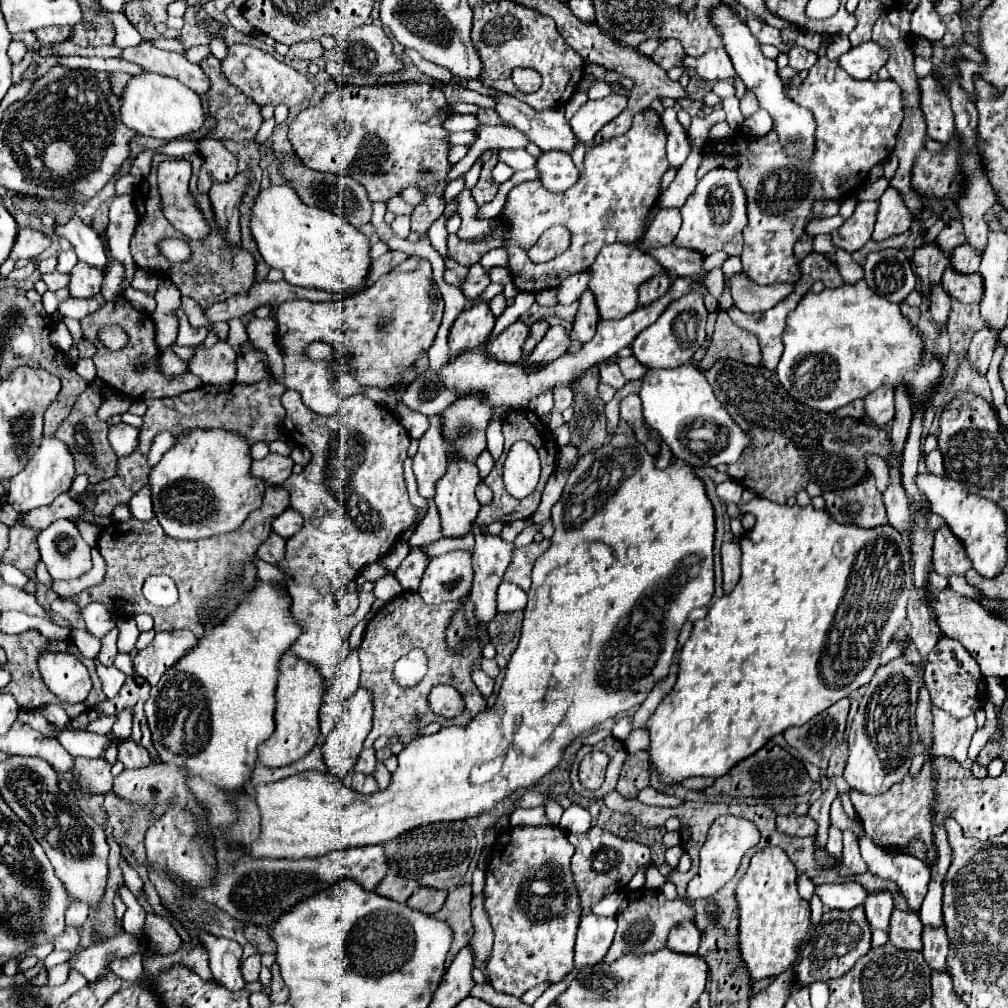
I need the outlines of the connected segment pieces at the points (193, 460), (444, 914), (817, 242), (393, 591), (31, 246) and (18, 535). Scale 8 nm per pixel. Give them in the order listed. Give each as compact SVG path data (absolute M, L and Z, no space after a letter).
M191 430L151 470L153 508L171 538L201 540L237 530L261 506L265 482L249 474L249 444L227 430Z
M457 886L453 892L449 892L443 908L435 914L435 918L449 922L451 930L453 930L453 944L451 950L447 952L447 962L445 968L449 968L449 964L453 962L455 954L465 948L473 936L473 924L471 924L471 886Z
M818 234L813 237L813 250L826 256L826 258L837 266L835 249L830 234Z
M385 574L385 576L377 578L373 584L375 584L373 594L381 602L389 602L391 598L395 598L403 590L401 584L399 584L399 580L395 578L395 574Z
M19 228L19 234L15 236L15 246L11 248L9 258L13 258L13 260L35 258L49 246L51 246L49 236L43 236L41 232L31 230L31 228Z
M17 522L17 526L13 526L9 532L9 548L1 558L1 562L13 564L31 578L31 582L25 586L25 590L31 594L35 594L35 564L41 558L39 548L35 544L35 536L35 530L29 530Z

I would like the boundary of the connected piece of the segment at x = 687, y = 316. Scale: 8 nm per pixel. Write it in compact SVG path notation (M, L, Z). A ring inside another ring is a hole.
M687 294L677 302L673 302L657 318L655 324L645 328L631 342L633 356L647 368L677 368L681 364L687 364L705 340L705 322L707 322L707 310L703 298L699 298L699 294Z

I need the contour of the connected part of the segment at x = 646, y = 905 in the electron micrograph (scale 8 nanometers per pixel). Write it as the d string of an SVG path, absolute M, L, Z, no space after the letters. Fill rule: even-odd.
M641 888L635 892L629 892L625 896L625 900L621 902L619 910L617 910L617 932L613 938L613 944L605 956L605 962L611 964L617 958L621 958L623 954L647 954L647 952L657 952L661 948L665 948L667 942L667 934L673 926L685 922L685 920L693 920L693 910L687 902L683 902L681 898L677 900L667 900L661 890L651 890L651 888Z

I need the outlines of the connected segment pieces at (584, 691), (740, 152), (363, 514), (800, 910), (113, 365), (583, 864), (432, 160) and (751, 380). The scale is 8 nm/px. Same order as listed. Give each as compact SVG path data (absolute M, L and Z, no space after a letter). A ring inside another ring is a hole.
M615 434L599 450L595 450L591 454L585 454L579 460L579 464L575 466L575 470L569 474L563 496L553 506L553 514L551 514L551 520L553 520L553 526L555 526L555 534L551 538L551 548L545 554L541 554L537 558L535 566L533 566L533 584L531 584L531 590L527 592L529 602L525 606L521 640L519 640L519 646L517 646L517 650L513 652L513 656L507 664L505 680L503 680L501 692L499 692L493 708L477 714L465 730L461 726L447 726L447 728L441 728L437 734L421 736L421 738L413 740L397 756L399 766L397 766L397 772L393 774L391 786L387 790L381 790L381 792L373 794L373 796L359 794L359 792L347 788L339 778L335 778L331 774L325 774L325 772L301 772L301 774L289 776L289 778L279 780L279 782L257 784L255 786L255 800L257 800L257 806L259 806L259 812L261 812L261 834L247 850L241 850L241 852L247 852L253 858L287 858L287 860L317 858L317 856L329 854L333 850L347 850L347 848L369 846L369 844L383 844L387 840L397 838L405 830L417 828L421 824L465 820L469 816L477 816L485 810L491 810L499 800L503 800L511 792L515 792L519 788L531 788L545 774L549 774L559 764L559 760L563 756L563 748L573 738L577 738L577 734L591 730L593 726L601 724L607 718L615 718L619 712L627 712L633 706L639 706L647 698L651 688L661 678L665 678L669 674L671 658L673 658L675 646L677 646L677 636L679 636L681 626L687 622L689 612L693 608L707 606L713 598L715 518L713 518L713 506L711 506L711 502L705 494L703 482L681 460L675 460L675 464L671 464L665 470L657 470L655 462L657 462L657 458L647 454L645 446L639 444L635 440L635 436Z
M821 56L821 58L815 62L815 66L809 70L809 76L801 82L799 88L793 88L793 86L789 86L789 84L785 84L785 86L787 86L787 98L791 98L795 104L799 104L799 106L811 110L811 114L813 114L813 118L815 118L815 122L817 122L817 130L815 130L815 154L811 156L811 164L809 164L809 162L793 162L793 166L789 166L789 158L787 158L787 154L783 154L783 146L779 144L775 130L771 130L771 132L769 132L767 136L763 136L763 138L747 138L747 140L743 140L743 138L737 136L737 138L733 140L733 144L731 144L731 142L709 144L709 150L713 150L713 152L717 150L717 154L725 154L725 156L735 156L737 162L739 162L739 172L737 172L737 174L739 174L739 182L741 182L741 186L743 186L743 190L745 190L745 194L747 194L747 218L749 218L747 226L743 228L743 240L745 240L743 254L741 254L743 272L745 272L751 280L755 280L757 284L761 284L761 286L769 286L769 284L775 284L775 282L797 282L797 280L799 280L799 260L797 260L795 254L793 254L793 246L795 246L795 242L803 236L807 224L815 218L815 214L813 214L813 202L817 202L817 200L841 200L841 198L845 198L845 196L849 196L849 194L861 190L861 188L865 186L865 182L867 182L869 170L871 170L875 164L887 160L887 156L893 152L893 148L895 148L895 138L897 138L897 132L899 132L901 122L903 122L901 90L899 90L899 86L897 86L893 80L879 80L879 82L874 82L870 79L855 80L855 78L851 78L847 72L843 72L843 68L837 64L837 60L829 60L827 56Z
M287 390L281 402L287 412L283 420L285 436L293 444L309 448L313 454L311 462L303 468L303 472L291 474L283 484L291 496L289 508L303 516L303 528L299 534L287 540L287 552L283 562L279 564L279 568L287 574L289 594L293 598L291 614L301 626L301 636L293 642L291 652L297 658L313 664L325 682L331 682L333 670L339 664L339 650L343 646L343 616L335 606L335 592L343 584L355 580L365 566L383 558L401 538L401 534L417 520L417 510L409 502L403 478L403 462L407 458L409 434L399 424L395 414L363 394L355 394L343 400L343 406L335 416L313 414L303 406L301 394L295 390Z
M779 848L757 850L735 888L735 900L739 906L739 952L743 952L743 962L751 970L751 982L775 978L789 970L797 962L797 950L809 932L809 904L797 892L795 866L789 856Z
M107 254L109 258L109 266L105 270L105 276L103 276L103 286L101 286L101 296L103 296L103 306L85 316L81 320L81 330L83 330L83 338L93 342L97 346L97 352L93 356L93 362L95 362L95 368L97 368L97 376L115 392L119 394L127 394L131 398L137 398L137 400L147 400L147 398L163 398L163 396L179 396L183 392L189 392L189 390L197 390L203 382L199 382L199 378L195 374L183 374L181 378L175 378L175 380L167 380L159 370L157 370L157 362L151 362L157 354L157 346L155 346L155 322L149 314L143 314L139 310L135 310L127 298L123 296L123 280L125 280L125 266L115 260L111 254ZM101 324L119 324L121 328L125 328L125 332L129 334L129 342L123 350L119 352L113 352L113 350L107 350L101 342L97 342L97 330L101 328ZM145 362L151 362L149 370L143 370L141 366Z
M591 828L589 834L569 834L569 842L575 846L575 856L571 858L571 870L573 870L573 878L577 882L579 888L579 896L581 896L581 906L585 912L591 910L591 906L595 906L597 902L601 902L609 890L611 892L619 892L623 890L629 880L633 878L633 874L651 862L651 850L639 842L633 840L623 840L613 836L611 832L605 832L601 828Z
M399 84L399 86L343 86L335 90L333 94L327 94L321 102L307 106L299 112L299 116L289 126L289 142L293 146L293 152L299 156L299 160L317 172L331 172L337 176L365 176L371 180L371 200L383 200L387 202L391 196L401 194L409 186L427 186L431 192L427 196L427 224L411 224L411 230L419 232L421 236L429 230L431 222L439 218L443 212L443 188L437 184L437 180L447 178L447 172L451 170L451 164L447 162L447 130L443 128L445 116L437 114L435 110L439 106L445 106L445 94L429 84ZM335 114L343 114L343 120L351 120L351 134L339 136L333 130Z
M719 360L707 370L707 380L731 418L739 422L739 428L751 434L751 446L743 450L739 462L727 466L727 472L743 488L753 488L771 502L785 504L787 498L795 496L811 480L823 492L851 488L869 474L865 462L869 454L881 456L885 462L893 454L891 438L883 428L799 404L787 394L771 370Z

